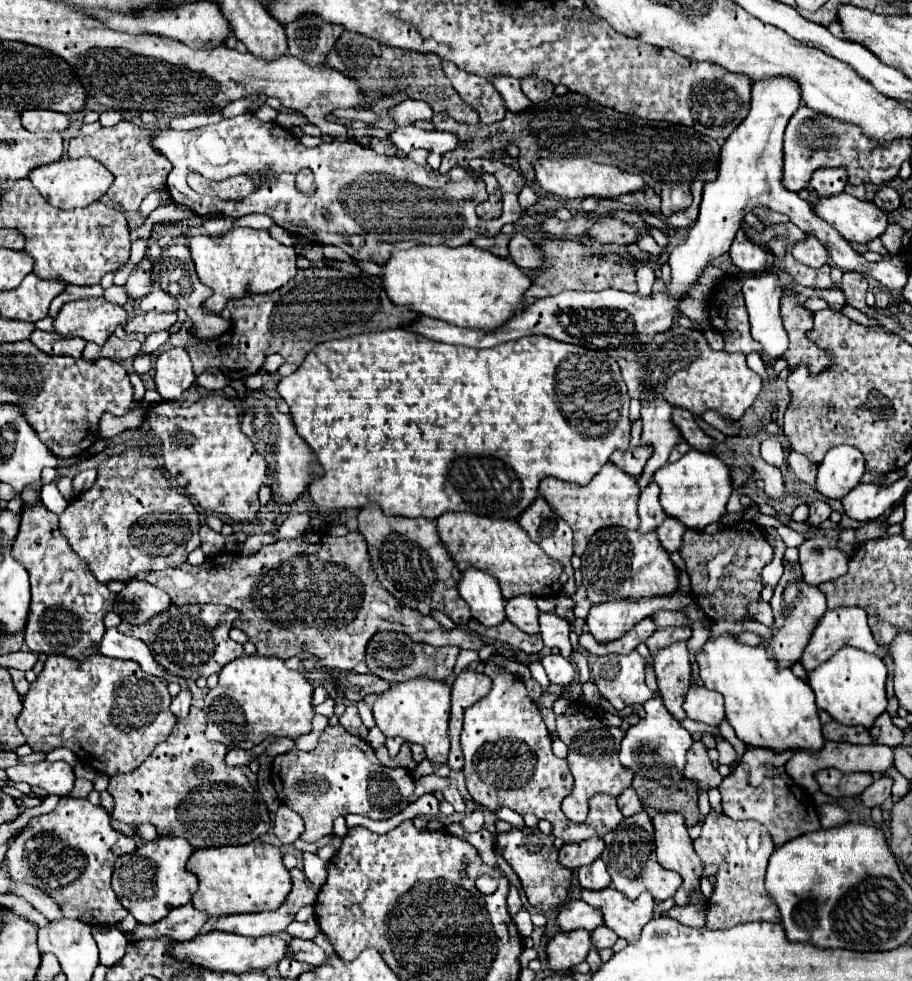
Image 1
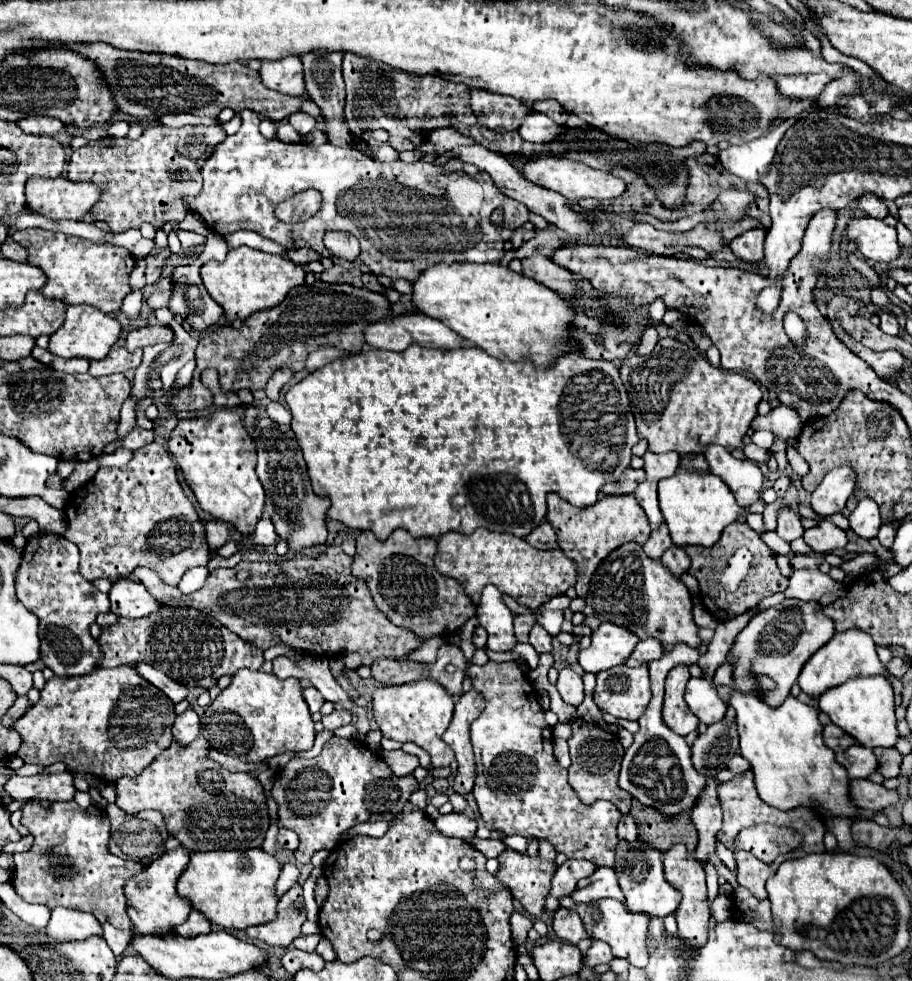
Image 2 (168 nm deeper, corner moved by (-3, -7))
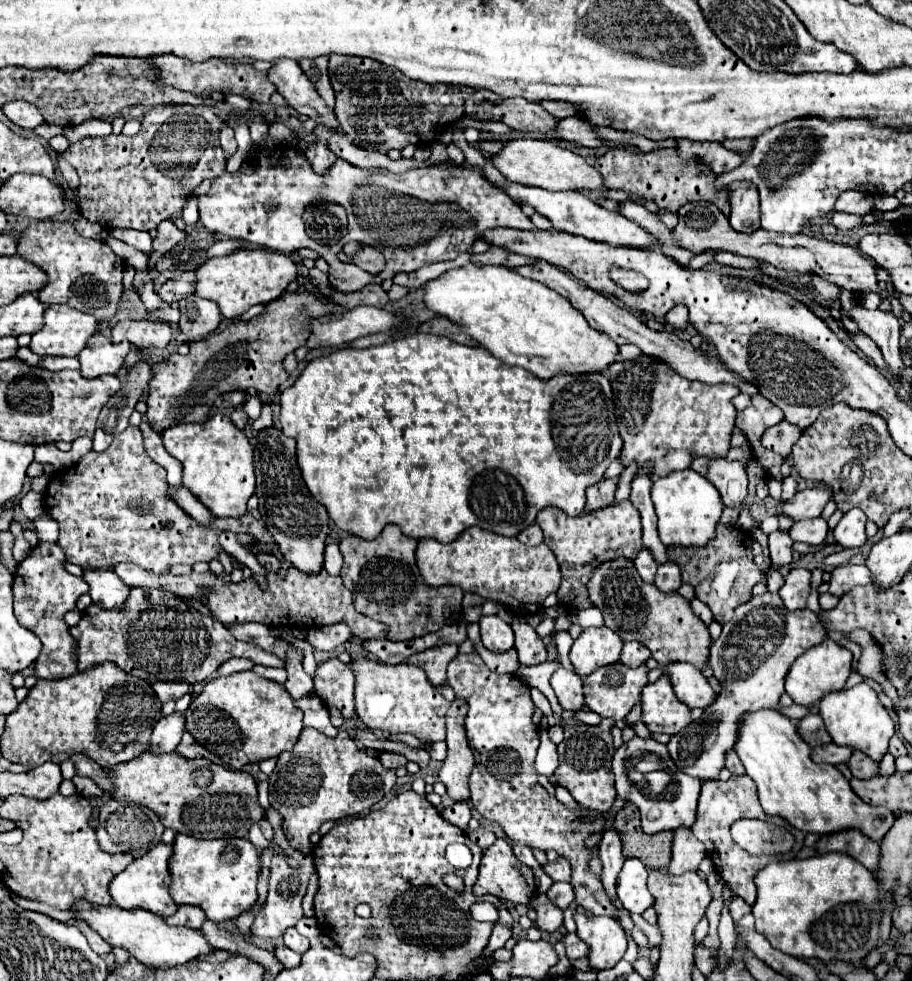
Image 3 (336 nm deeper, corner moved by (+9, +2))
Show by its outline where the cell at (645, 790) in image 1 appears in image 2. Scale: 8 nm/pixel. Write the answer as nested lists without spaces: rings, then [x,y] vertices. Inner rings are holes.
[[[633,800],[631,816],[639,828],[639,840],[651,844],[655,850],[665,852],[671,844],[685,844],[689,856],[695,852],[697,830],[687,812],[677,818],[665,818],[661,812],[655,812],[655,808]]]

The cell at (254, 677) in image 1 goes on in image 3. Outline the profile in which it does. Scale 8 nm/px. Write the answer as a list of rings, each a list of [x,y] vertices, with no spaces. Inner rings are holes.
[[[241,671],[233,673],[229,677],[215,677],[211,679],[203,691],[191,701],[189,709],[185,711],[185,721],[187,721],[187,731],[199,741],[207,751],[219,755],[229,769],[239,769],[247,763],[259,763],[269,757],[277,757],[283,751],[289,751],[295,741],[299,739],[299,733],[303,729],[303,713],[301,709],[295,707],[295,701],[287,693],[283,685],[277,681],[269,681],[259,677],[253,671]]]

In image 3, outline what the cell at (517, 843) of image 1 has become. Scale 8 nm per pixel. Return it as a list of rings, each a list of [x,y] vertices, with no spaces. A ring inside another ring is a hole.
[[[497,839],[489,849],[483,851],[483,859],[481,859],[481,865],[479,865],[479,879],[477,883],[473,885],[473,893],[475,895],[497,895],[501,901],[509,901],[513,905],[517,903],[523,903],[527,905],[535,893],[535,879],[533,879],[533,871],[531,867],[523,865],[511,845],[505,841],[505,839]]]

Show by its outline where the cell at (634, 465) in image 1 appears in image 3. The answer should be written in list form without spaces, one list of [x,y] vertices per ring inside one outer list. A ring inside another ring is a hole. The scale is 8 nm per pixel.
[[[613,477],[613,479],[603,479],[603,481],[587,487],[585,511],[595,511],[599,507],[605,507],[605,505],[613,503],[617,485],[619,485],[619,477]]]

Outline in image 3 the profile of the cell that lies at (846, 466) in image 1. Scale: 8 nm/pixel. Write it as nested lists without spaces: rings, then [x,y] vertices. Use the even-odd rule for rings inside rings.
[[[829,485],[823,487],[807,487],[803,491],[797,491],[793,499],[783,503],[783,513],[793,517],[795,521],[801,519],[813,519],[819,517],[827,501],[833,497],[833,489]]]

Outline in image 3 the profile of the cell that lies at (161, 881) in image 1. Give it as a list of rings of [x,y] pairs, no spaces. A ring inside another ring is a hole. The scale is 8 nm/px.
[[[157,843],[151,851],[147,851],[145,855],[141,855],[139,859],[135,859],[125,871],[121,871],[109,885],[109,893],[115,901],[117,907],[121,909],[147,909],[155,915],[161,917],[169,917],[177,911],[175,901],[169,895],[169,859],[173,855],[173,849],[167,843]]]

